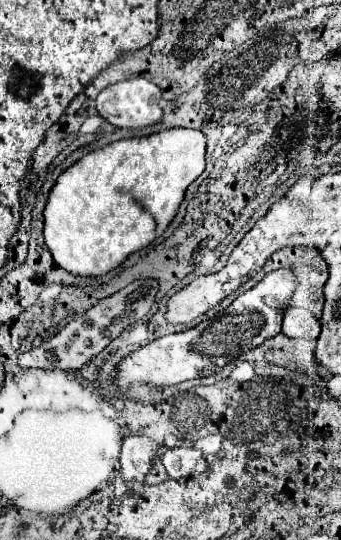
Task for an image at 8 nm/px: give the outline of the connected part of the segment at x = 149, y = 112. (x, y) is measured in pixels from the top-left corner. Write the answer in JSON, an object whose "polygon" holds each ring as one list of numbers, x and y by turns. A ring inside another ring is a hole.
{"polygon":[[127,79,127,81,117,81,109,87,105,87,99,97,97,97,97,111,103,119,107,119,111,125,121,127,121,129,141,129,147,125,157,123,163,117,163,93,161,89,143,79]]}

